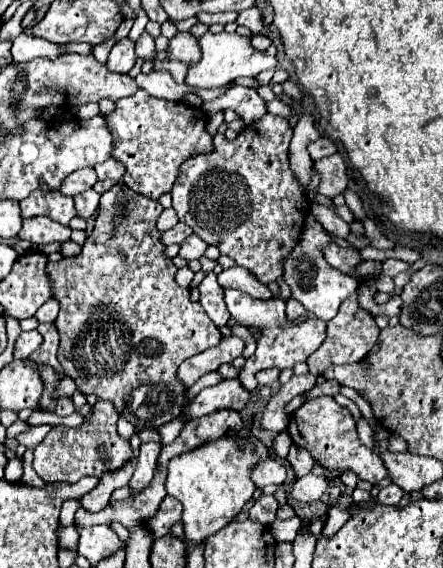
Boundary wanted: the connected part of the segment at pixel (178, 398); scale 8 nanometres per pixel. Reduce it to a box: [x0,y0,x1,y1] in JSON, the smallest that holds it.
[45,185,221,457]

